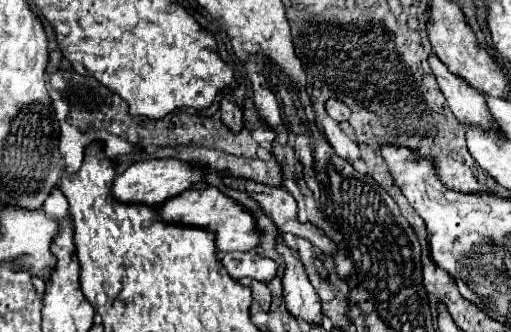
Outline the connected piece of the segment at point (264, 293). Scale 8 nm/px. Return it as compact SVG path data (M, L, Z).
M252 281L250 283L250 289L252 289L252 307L250 307L250 313L258 313L258 311L268 311L270 309L270 291L266 287L266 283L262 281Z

